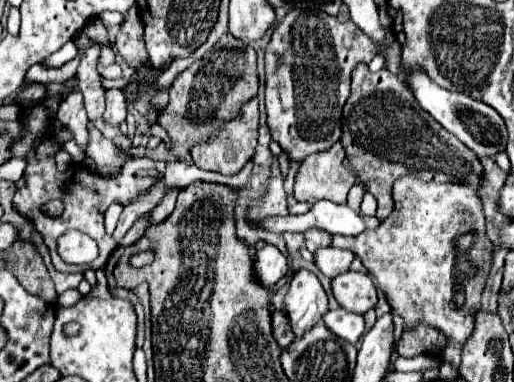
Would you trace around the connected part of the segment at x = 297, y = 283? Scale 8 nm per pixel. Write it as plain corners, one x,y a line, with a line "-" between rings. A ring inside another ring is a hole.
296,272
284,298
284,310
296,336
302,336
322,320
322,314
328,310
328,296
312,272

